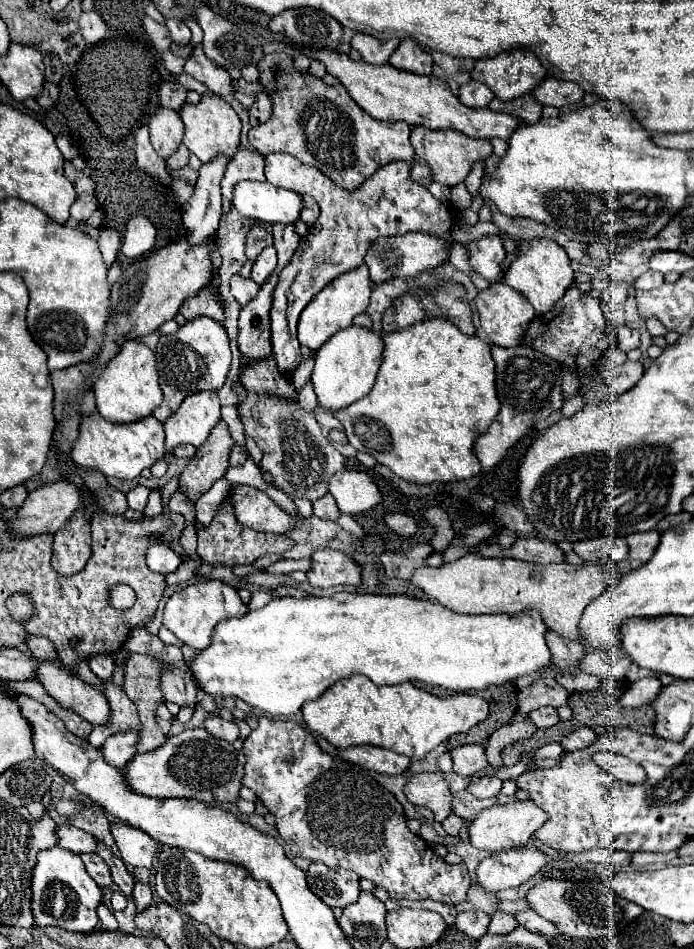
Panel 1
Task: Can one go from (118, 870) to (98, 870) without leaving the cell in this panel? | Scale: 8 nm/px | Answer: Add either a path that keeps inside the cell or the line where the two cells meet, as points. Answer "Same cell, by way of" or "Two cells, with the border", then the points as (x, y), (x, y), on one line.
Two cells, with the border (97, 853), (109, 865), (115, 888)

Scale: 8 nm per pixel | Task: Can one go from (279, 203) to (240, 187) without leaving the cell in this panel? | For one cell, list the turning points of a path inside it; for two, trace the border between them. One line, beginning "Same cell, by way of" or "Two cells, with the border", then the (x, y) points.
Same cell, by way of (260, 200)

